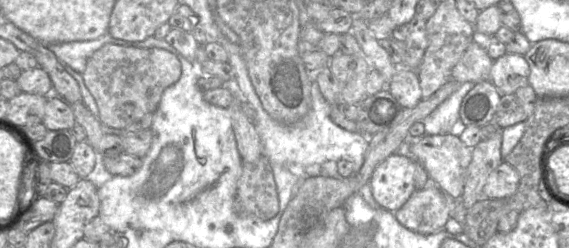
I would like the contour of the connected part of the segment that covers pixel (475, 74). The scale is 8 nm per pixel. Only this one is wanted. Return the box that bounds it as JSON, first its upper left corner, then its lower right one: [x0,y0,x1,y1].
[451,41,492,83]

